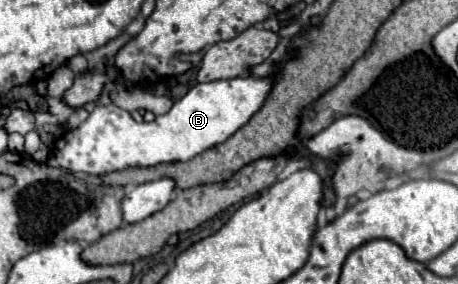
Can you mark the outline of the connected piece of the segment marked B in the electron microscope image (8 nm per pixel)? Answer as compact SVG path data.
M283 62L275 64L271 76L237 76L229 80L213 80L195 84L183 98L175 100L171 110L153 122L135 122L127 110L115 104L97 104L89 118L75 130L63 134L53 144L53 158L59 168L87 174L109 174L133 166L155 166L161 162L185 162L207 148L225 142L235 134L267 100L277 72Z

